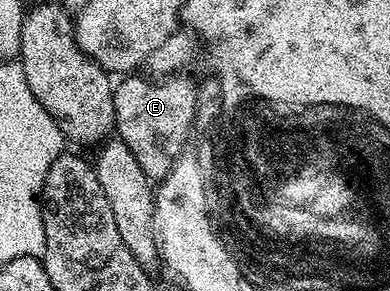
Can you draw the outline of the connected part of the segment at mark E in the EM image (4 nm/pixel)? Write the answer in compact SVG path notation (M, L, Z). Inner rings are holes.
M129 74L113 89L116 135L135 154L139 170L150 181L160 182L173 169L178 156L186 151L189 131L193 128L193 107L197 104L197 88L185 74L165 79L150 79L141 74Z

